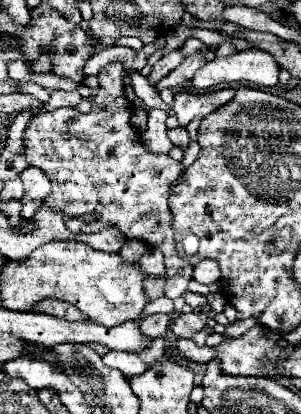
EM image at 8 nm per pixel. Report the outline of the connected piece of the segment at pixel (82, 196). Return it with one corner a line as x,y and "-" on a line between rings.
119,62
107,64
99,74
99,92
93,98
91,112
81,114
75,110
51,110
51,112
39,112
35,114
23,134
23,156
29,166
41,168
47,172
47,178
51,180
51,196
43,202
47,208
55,208
67,216
81,218
85,214
93,214
95,222
103,226
117,226
127,240
143,240
145,244
159,248
165,256
167,266
167,288
165,296
175,300
185,294
189,280
193,278
193,268
179,258
175,250
173,240
173,228
171,228
171,208
169,208
169,194
171,184
179,180
183,174
181,162
175,162
167,154
155,154
149,152
141,140
139,134
131,126
133,106
125,98
125,84
123,84
123,66

